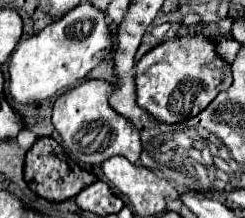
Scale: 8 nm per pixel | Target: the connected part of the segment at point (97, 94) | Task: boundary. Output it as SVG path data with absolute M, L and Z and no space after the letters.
M86 80L80 86L64 92L52 108L52 124L64 140L70 154L84 164L102 164L112 156L124 156L132 164L138 162L142 146L138 130L132 122L126 122L120 114L114 114L108 104L110 82Z

